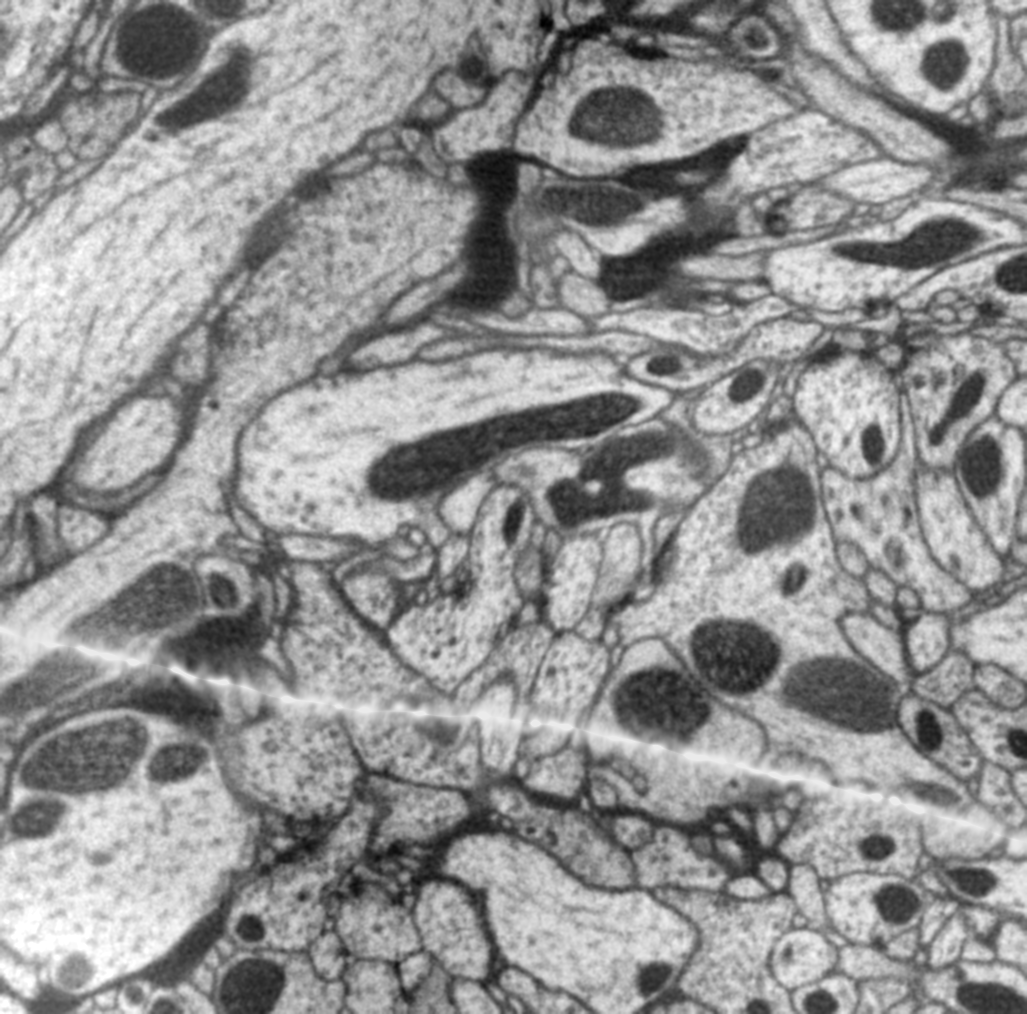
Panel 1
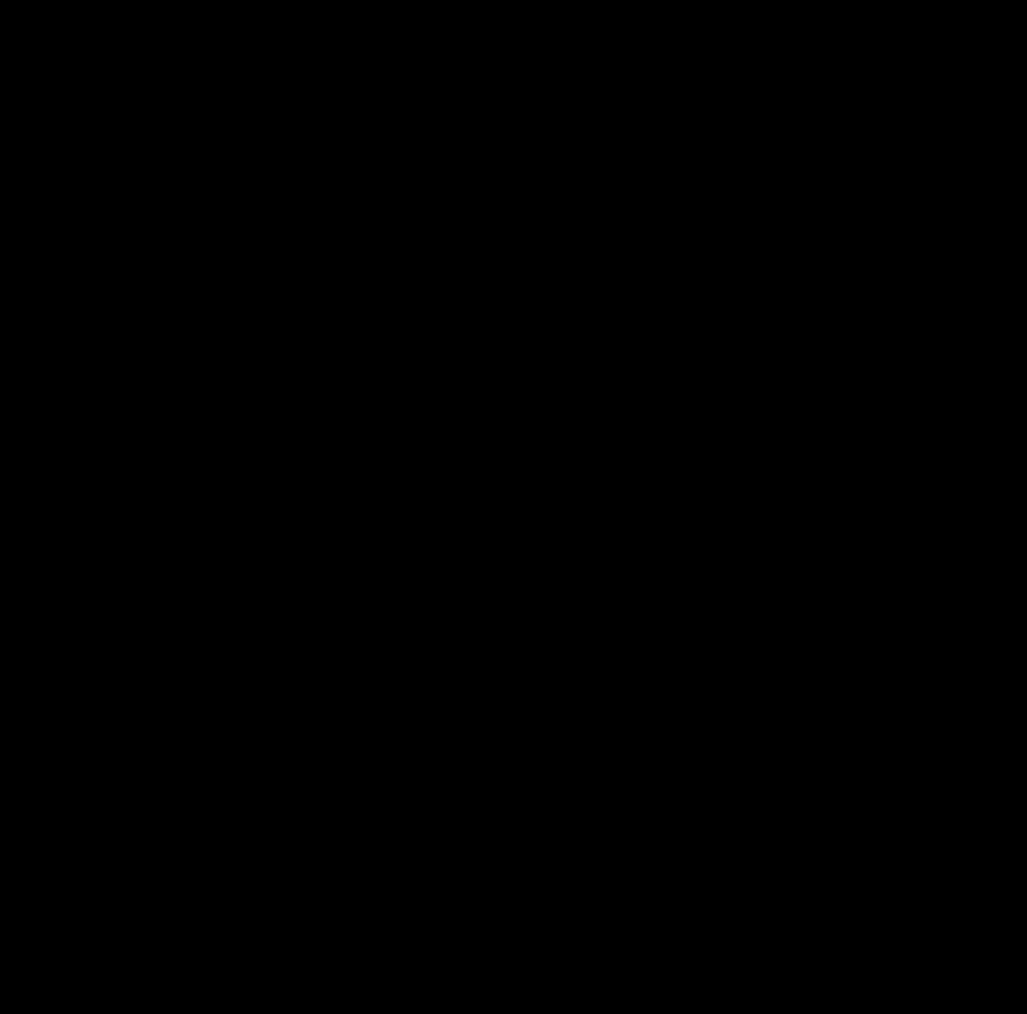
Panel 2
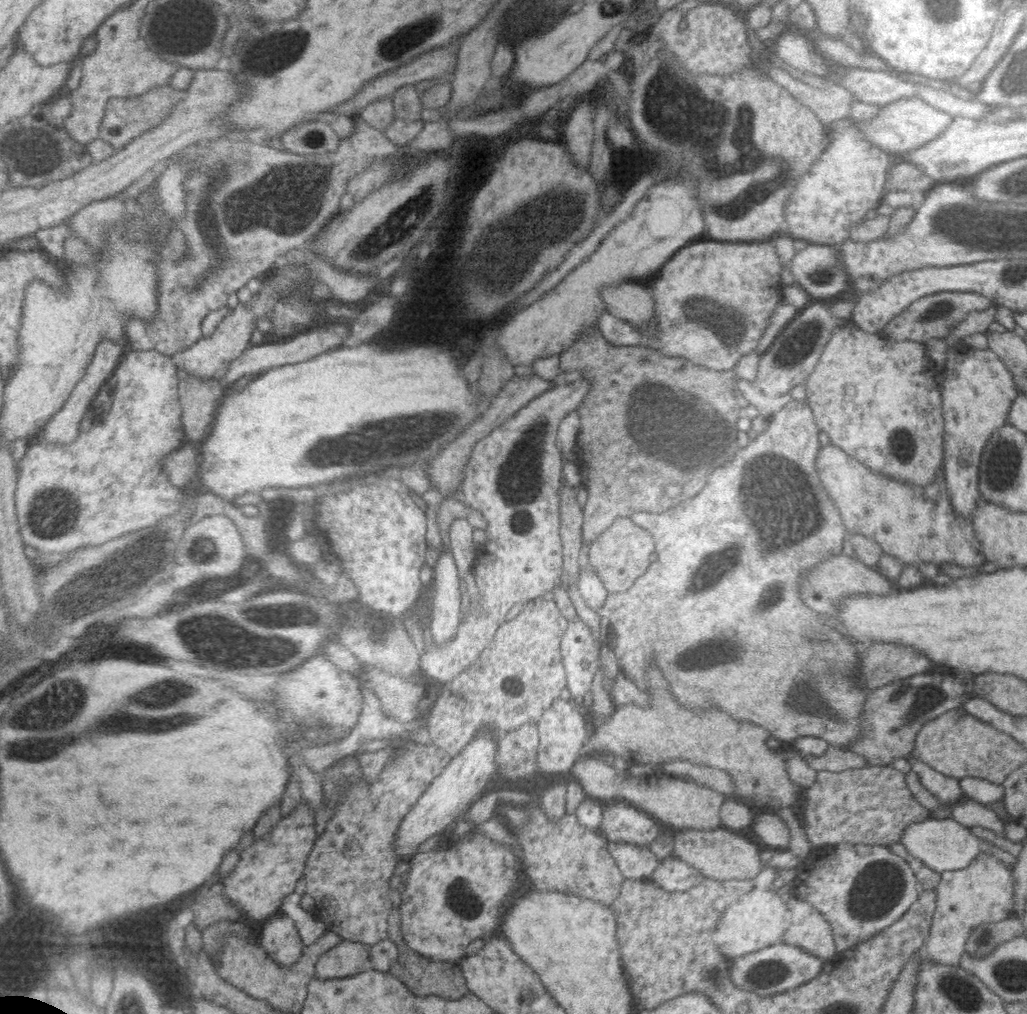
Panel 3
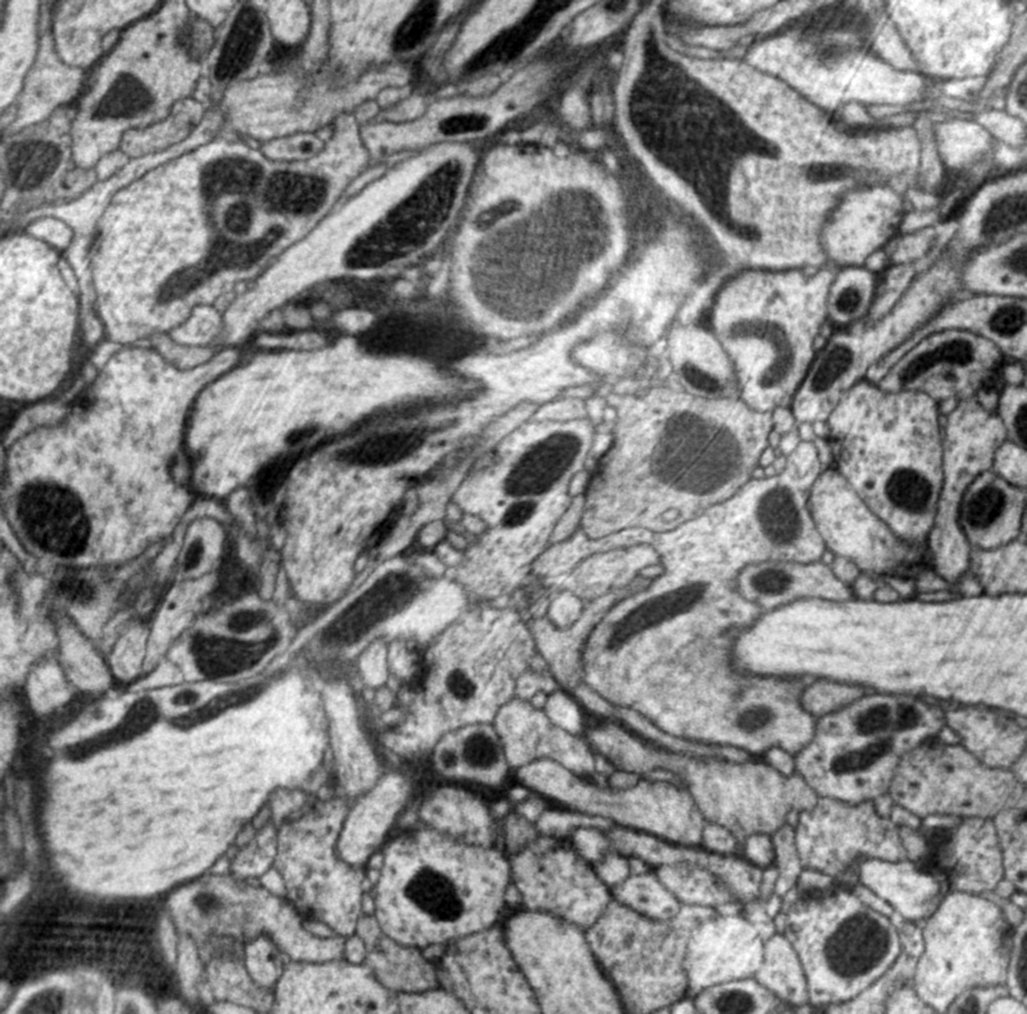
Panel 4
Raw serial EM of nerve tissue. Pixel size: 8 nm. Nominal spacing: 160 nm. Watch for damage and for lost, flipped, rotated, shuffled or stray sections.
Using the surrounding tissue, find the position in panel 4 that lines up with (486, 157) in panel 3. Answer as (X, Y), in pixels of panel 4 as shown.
(484, 169)

